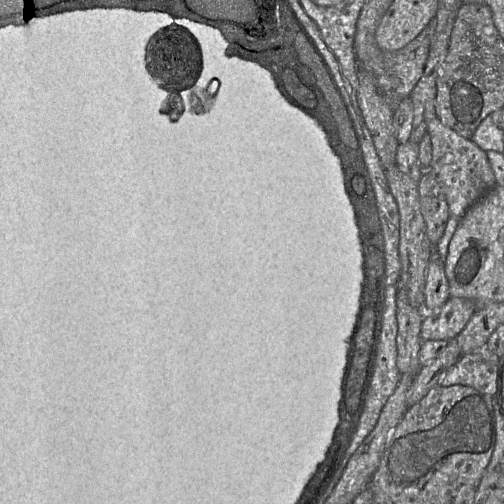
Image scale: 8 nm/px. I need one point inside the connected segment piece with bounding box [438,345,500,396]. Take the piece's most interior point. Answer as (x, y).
(479, 369)

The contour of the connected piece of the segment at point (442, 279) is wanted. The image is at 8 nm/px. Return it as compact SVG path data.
M433 257L429 263L425 285L424 311L434 311L442 307L450 298L449 282L445 265Z

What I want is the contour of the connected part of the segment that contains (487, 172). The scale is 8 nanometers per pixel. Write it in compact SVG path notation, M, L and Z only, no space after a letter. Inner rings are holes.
M438 117L428 123L427 134L432 143L432 161L429 170L435 173L442 185L450 216L460 220L480 197L496 185L486 151L480 149L472 139L464 138L445 126Z

